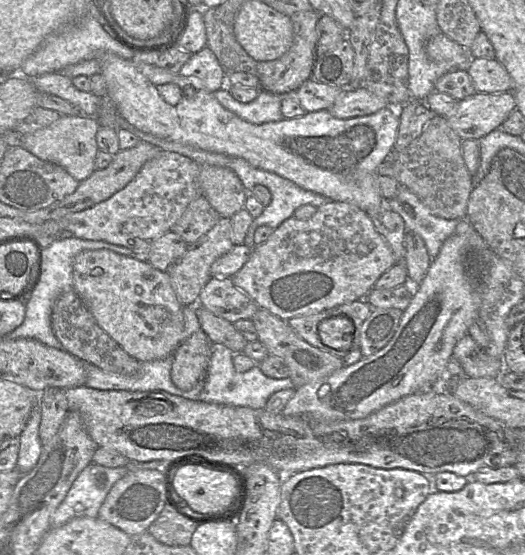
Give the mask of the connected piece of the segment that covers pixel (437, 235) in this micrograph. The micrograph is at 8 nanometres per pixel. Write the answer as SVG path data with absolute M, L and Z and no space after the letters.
M400 186L394 198L385 199L382 208L389 208L403 219L405 230L418 234L424 241L428 254L433 260L443 242L455 233L461 218L445 219L431 213L419 198Z

